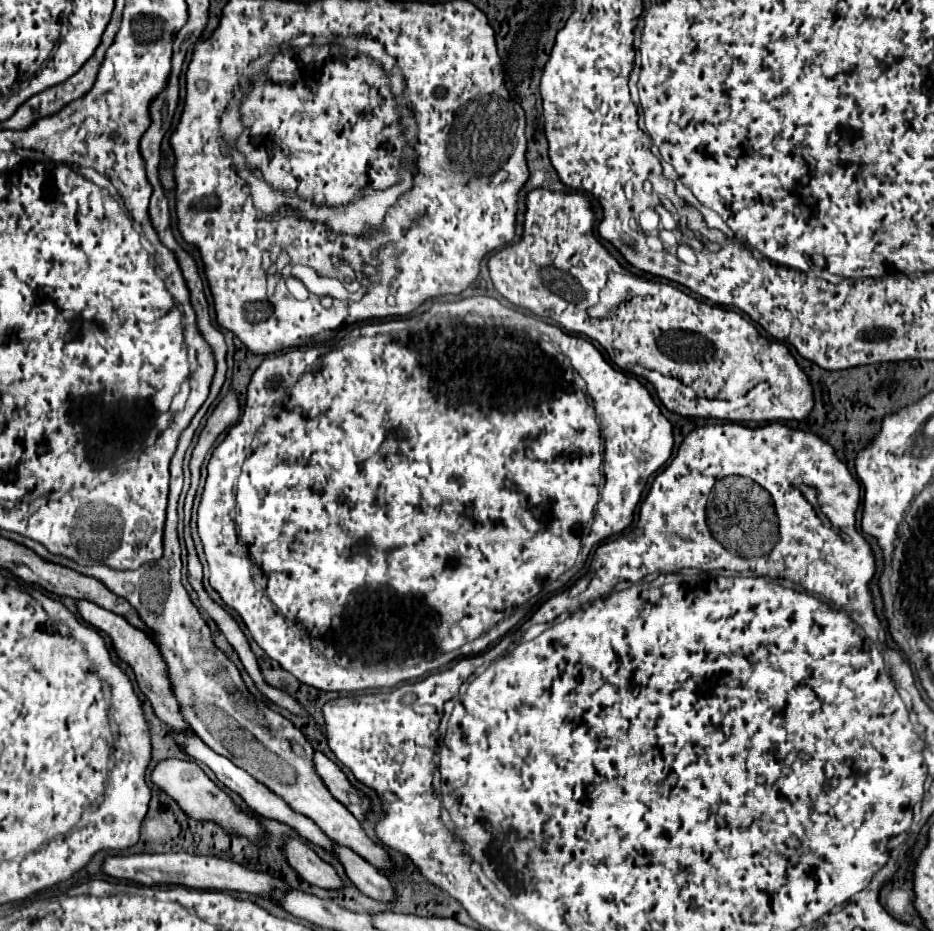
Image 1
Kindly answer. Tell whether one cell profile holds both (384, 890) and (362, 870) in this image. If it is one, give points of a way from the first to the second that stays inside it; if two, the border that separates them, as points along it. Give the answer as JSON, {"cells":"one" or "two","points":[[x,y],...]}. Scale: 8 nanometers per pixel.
{"cells":"one","points":[[375,879]]}

